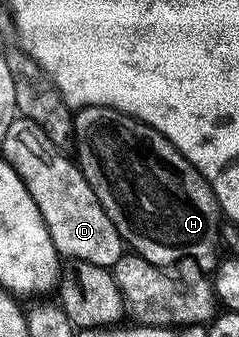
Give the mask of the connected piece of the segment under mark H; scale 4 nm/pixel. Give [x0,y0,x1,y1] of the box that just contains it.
[73,106,221,272]

